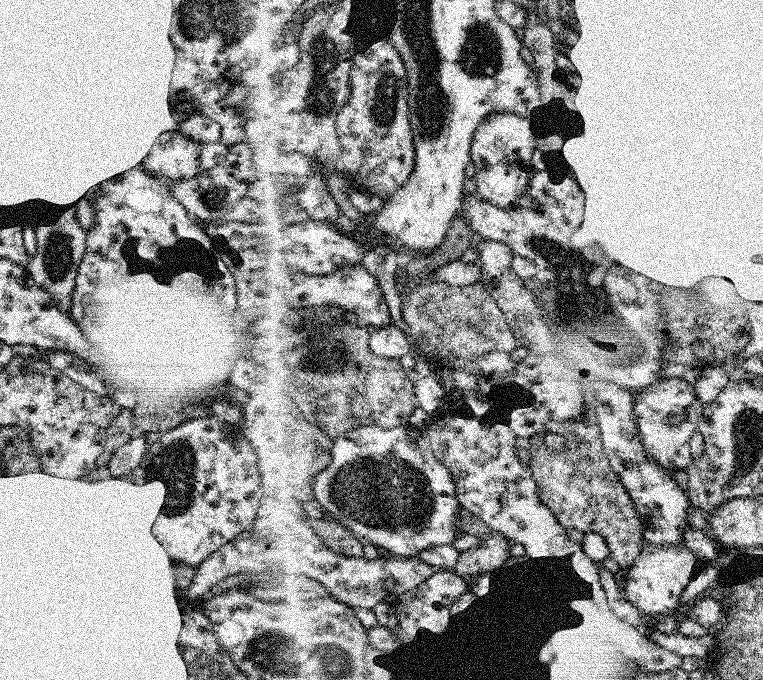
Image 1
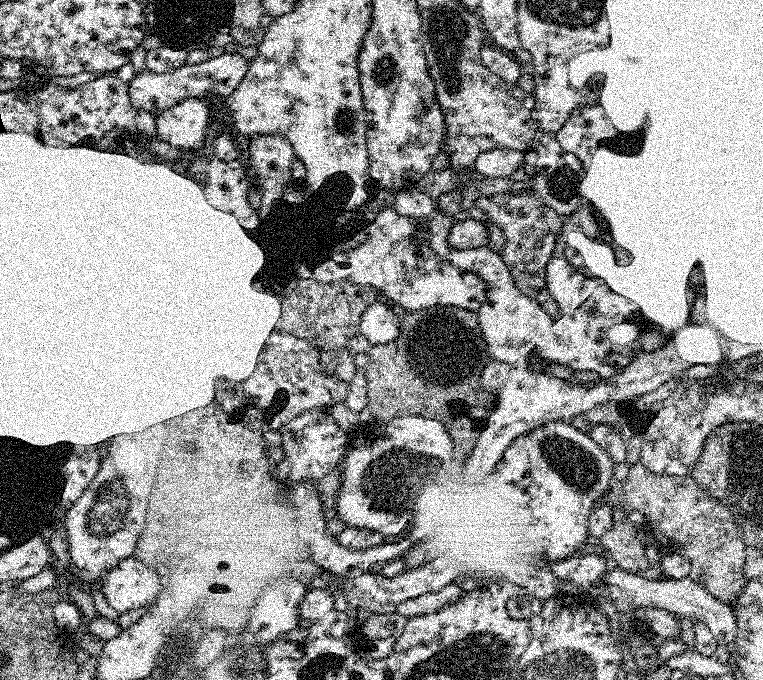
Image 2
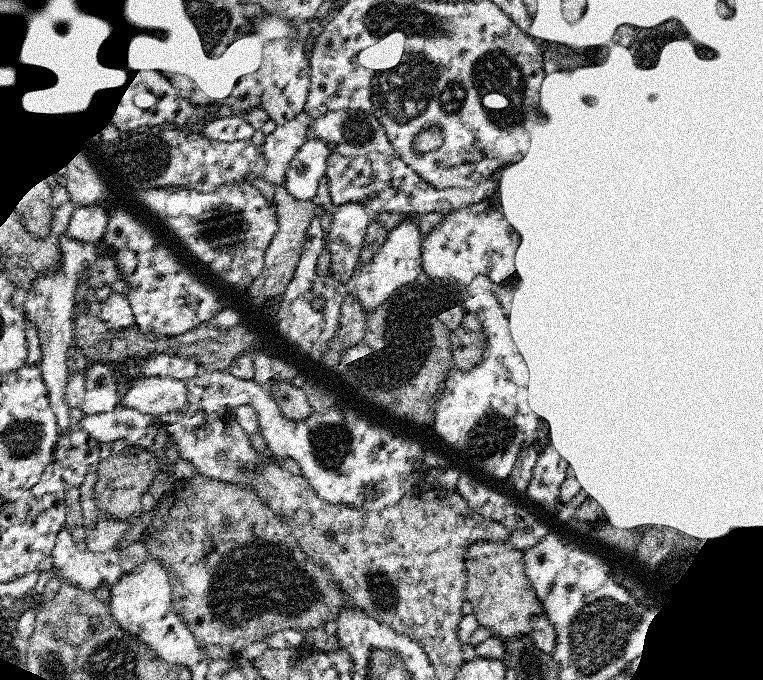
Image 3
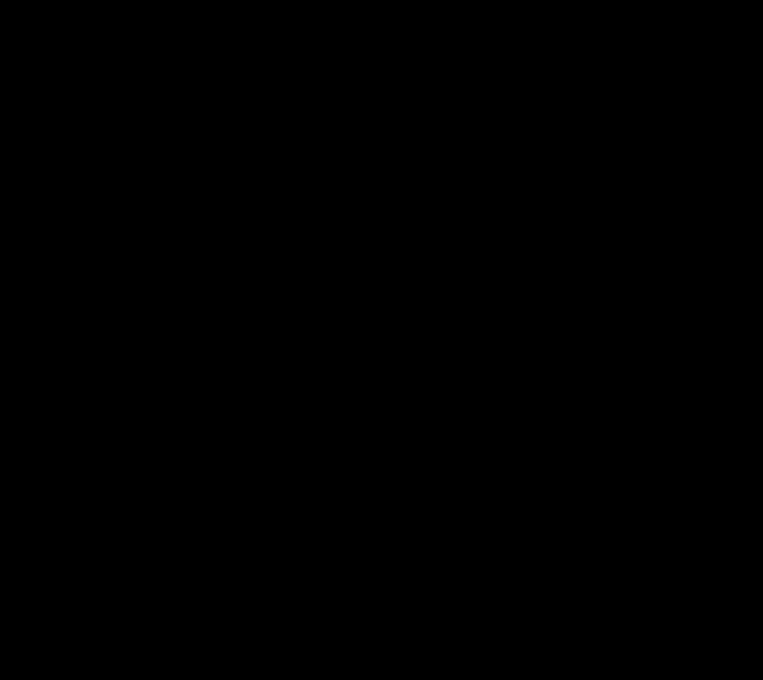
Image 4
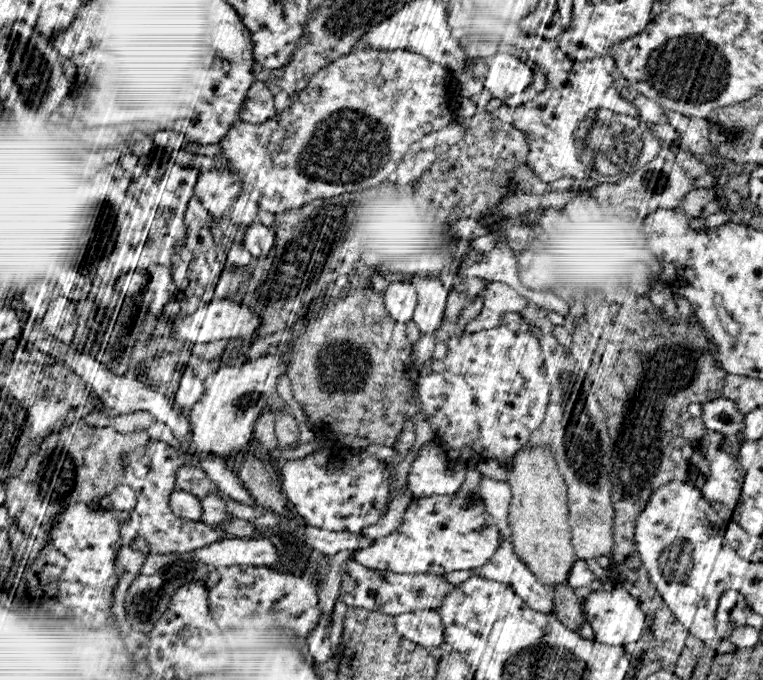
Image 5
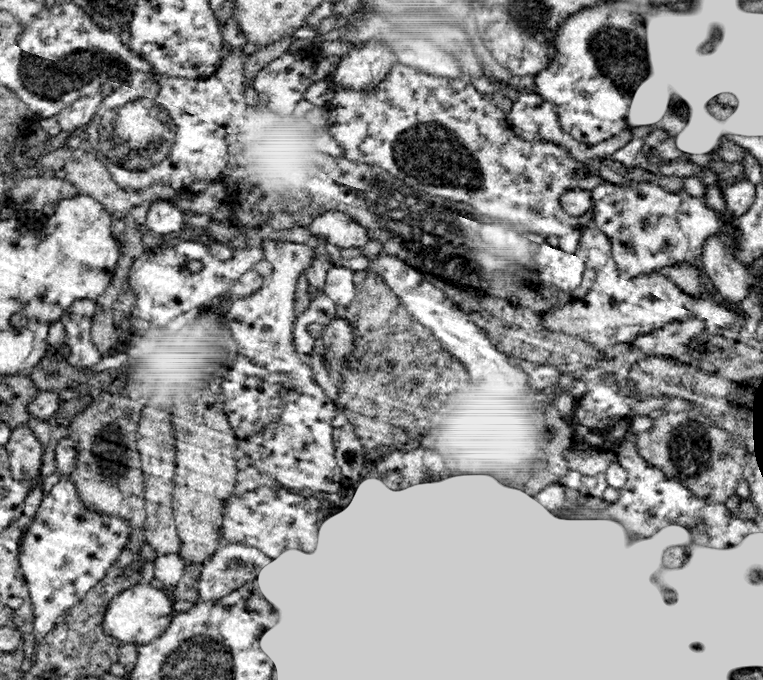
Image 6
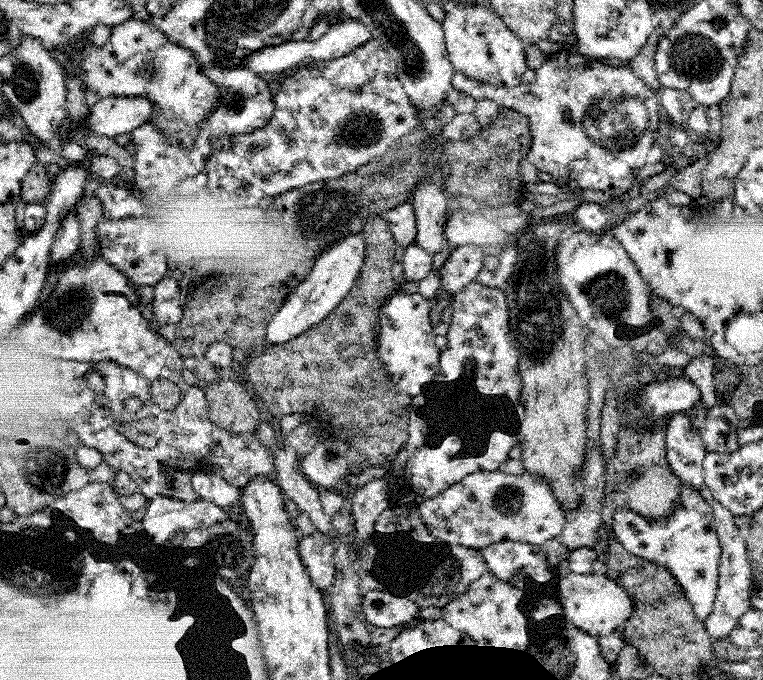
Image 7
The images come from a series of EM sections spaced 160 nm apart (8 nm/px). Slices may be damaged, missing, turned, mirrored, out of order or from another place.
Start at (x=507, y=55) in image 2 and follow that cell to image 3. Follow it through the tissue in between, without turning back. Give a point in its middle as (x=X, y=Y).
(x=230, y=129)

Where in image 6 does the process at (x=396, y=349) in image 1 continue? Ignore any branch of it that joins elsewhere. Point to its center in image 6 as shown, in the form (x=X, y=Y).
(x=338, y=284)

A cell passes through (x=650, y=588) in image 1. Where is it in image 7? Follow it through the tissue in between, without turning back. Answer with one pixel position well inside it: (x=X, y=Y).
(x=598, y=606)

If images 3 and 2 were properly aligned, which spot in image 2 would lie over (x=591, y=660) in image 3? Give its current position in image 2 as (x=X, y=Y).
(x=215, y=675)

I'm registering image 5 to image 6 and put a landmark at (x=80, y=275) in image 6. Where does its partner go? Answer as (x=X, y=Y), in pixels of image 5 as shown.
(x=665, y=282)

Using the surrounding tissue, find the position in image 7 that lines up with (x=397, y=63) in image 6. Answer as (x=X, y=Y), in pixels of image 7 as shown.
(x=387, y=37)

